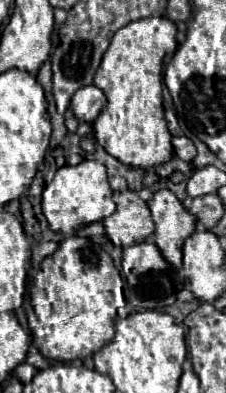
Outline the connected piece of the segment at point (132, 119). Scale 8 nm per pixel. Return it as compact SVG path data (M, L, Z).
M145 17L127 23L121 27L113 39L109 49L103 55L103 61L95 73L95 85L105 93L107 107L93 123L94 136L97 143L115 159L131 167L153 167L169 161L173 155L171 133L167 131L167 121L163 115L163 65L165 56L177 50L177 27L167 17Z

